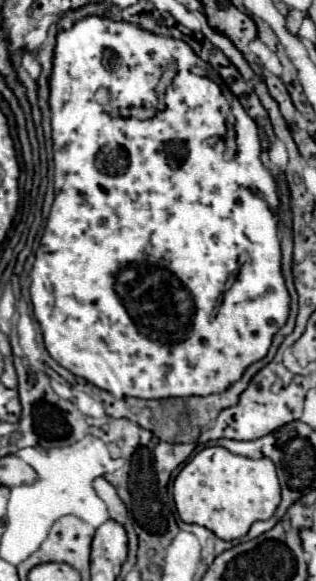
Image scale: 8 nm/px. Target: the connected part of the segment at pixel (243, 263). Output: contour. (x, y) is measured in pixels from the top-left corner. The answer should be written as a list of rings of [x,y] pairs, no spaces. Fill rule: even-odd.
[[[85,17],[81,23],[75,23],[71,31],[61,31],[55,45],[49,105],[55,155],[55,201],[31,269],[33,313],[43,329],[49,355],[73,375],[87,379],[117,399],[125,395],[141,399],[167,399],[225,391],[225,387],[231,387],[243,375],[245,367],[267,355],[273,335],[289,315],[289,293],[281,273],[281,247],[277,235],[277,185],[259,159],[261,145],[259,139],[255,139],[255,121],[245,113],[231,91],[217,85],[217,75],[213,69],[207,63],[201,63],[201,59],[193,55],[191,47],[185,47],[185,43],[177,39],[153,35],[137,25],[113,21],[109,17]],[[101,87],[109,91],[109,103],[105,105],[95,101],[95,93]],[[135,109],[153,109],[155,115],[153,119],[137,119],[133,113]],[[227,115],[235,119],[237,149],[233,159],[223,157],[225,141],[221,137],[227,131]]]

